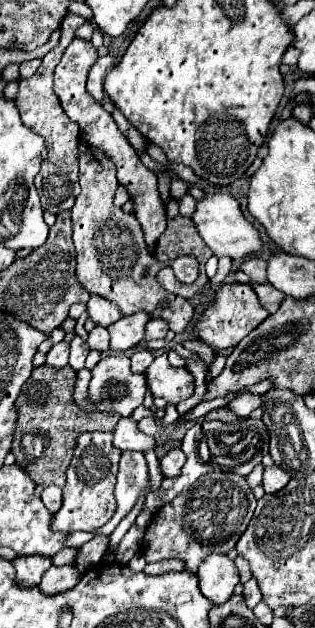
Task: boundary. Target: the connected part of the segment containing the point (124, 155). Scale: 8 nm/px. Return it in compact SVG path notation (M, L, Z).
M76 38L66 50L64 50L64 56L60 60L60 64L56 66L56 78L54 78L54 92L56 96L60 98L62 102L62 108L64 112L68 114L70 120L74 120L80 130L82 130L82 140L88 144L88 146L94 146L98 150L102 150L116 166L118 170L118 182L128 190L132 202L134 202L134 216L138 218L138 222L142 224L142 230L144 230L144 238L146 238L146 244L150 248L150 252L154 252L154 244L156 240L160 238L160 234L164 232L166 228L166 206L164 202L160 200L160 194L158 194L158 188L156 188L156 174L152 170L148 170L138 152L124 140L124 136L118 132L118 126L114 122L114 118L88 94L86 90L86 80L88 80L88 72L92 68L92 64L96 64L98 60L98 52L96 48L86 42L86 40L80 40Z

